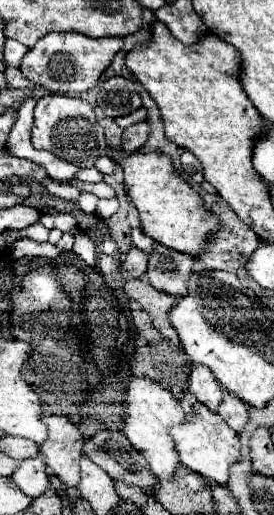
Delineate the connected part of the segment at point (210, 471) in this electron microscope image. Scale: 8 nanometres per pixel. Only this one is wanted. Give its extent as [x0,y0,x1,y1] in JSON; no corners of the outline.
[169,393,239,485]

